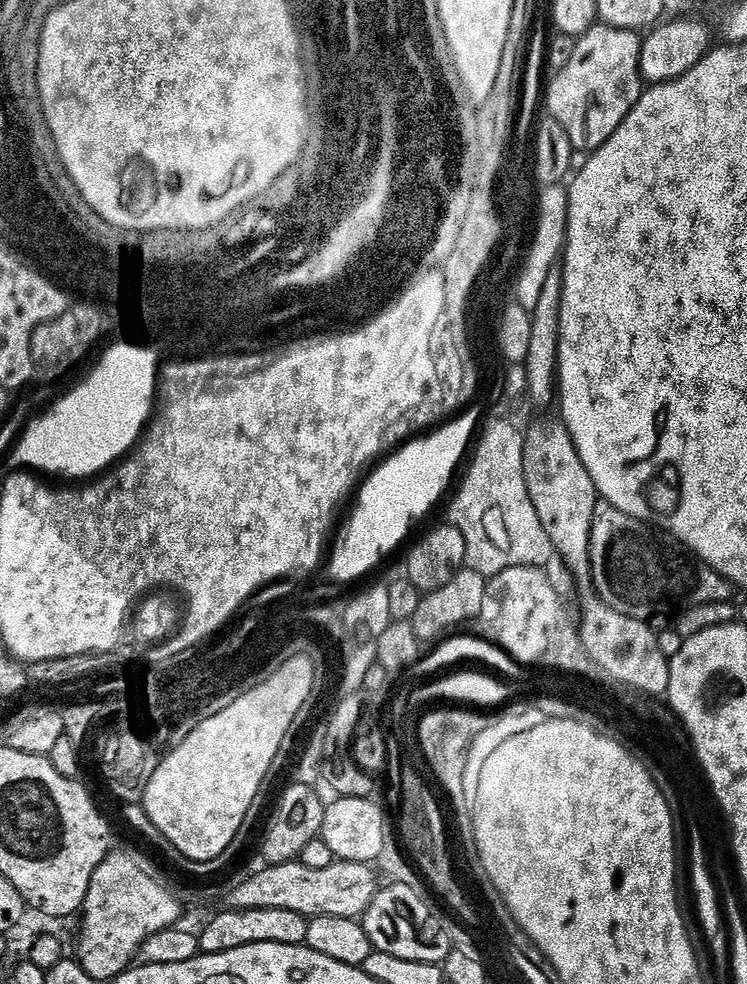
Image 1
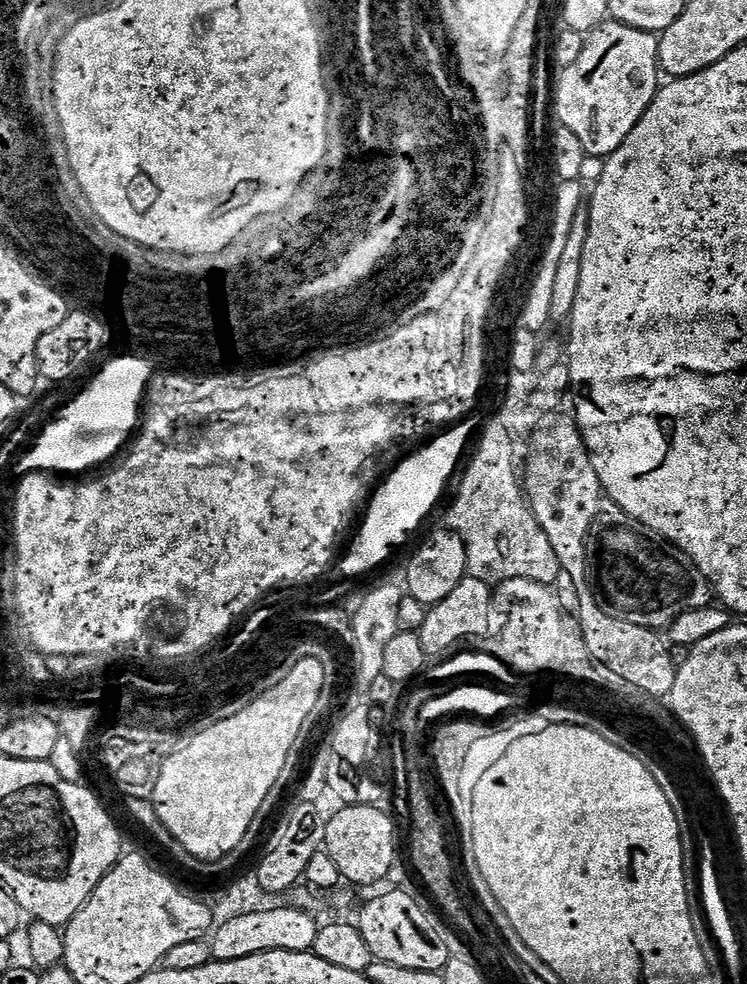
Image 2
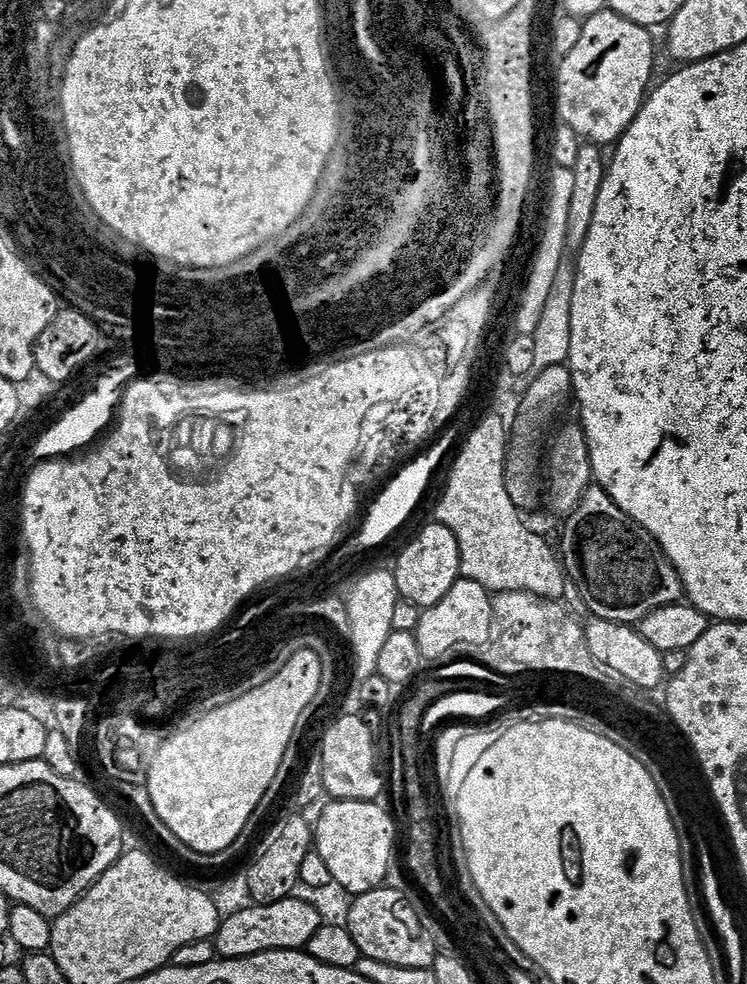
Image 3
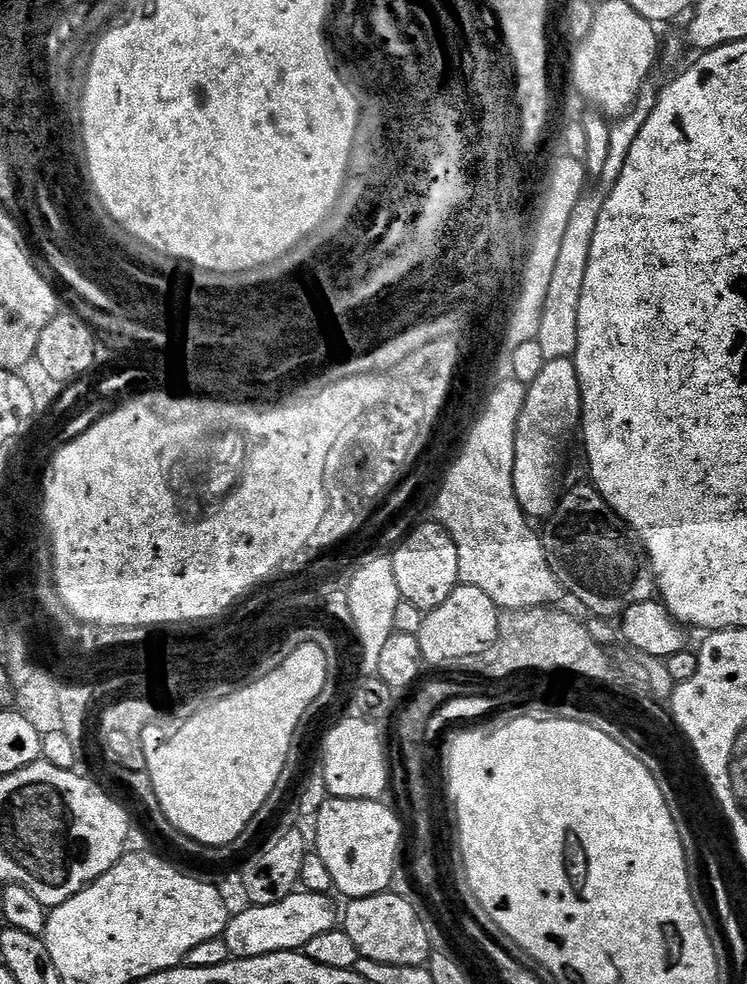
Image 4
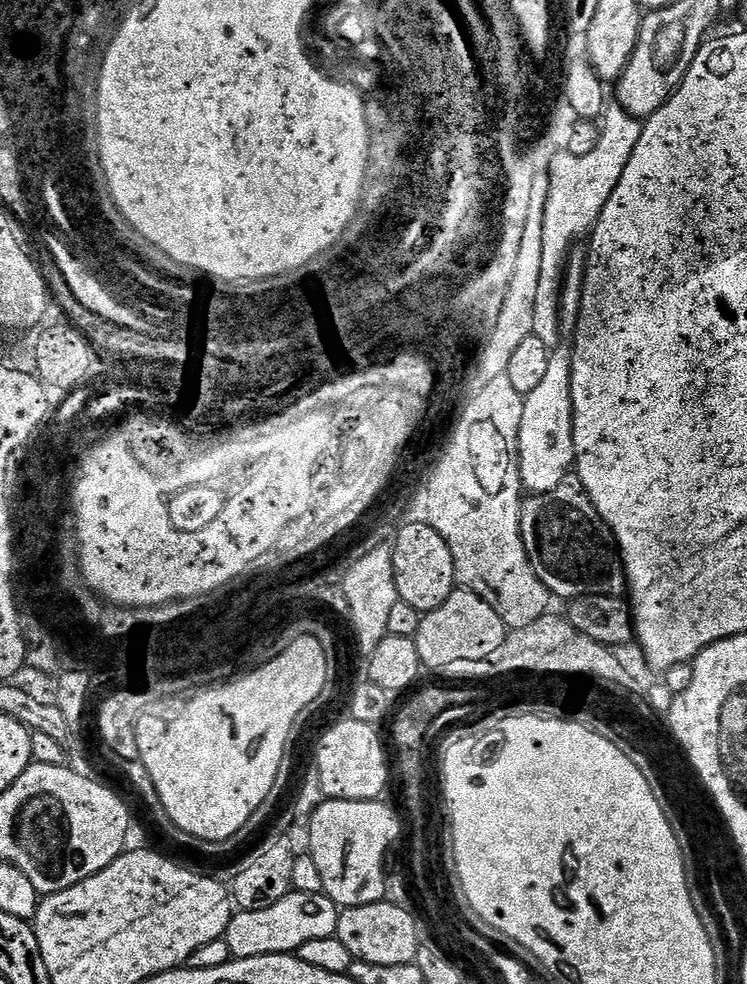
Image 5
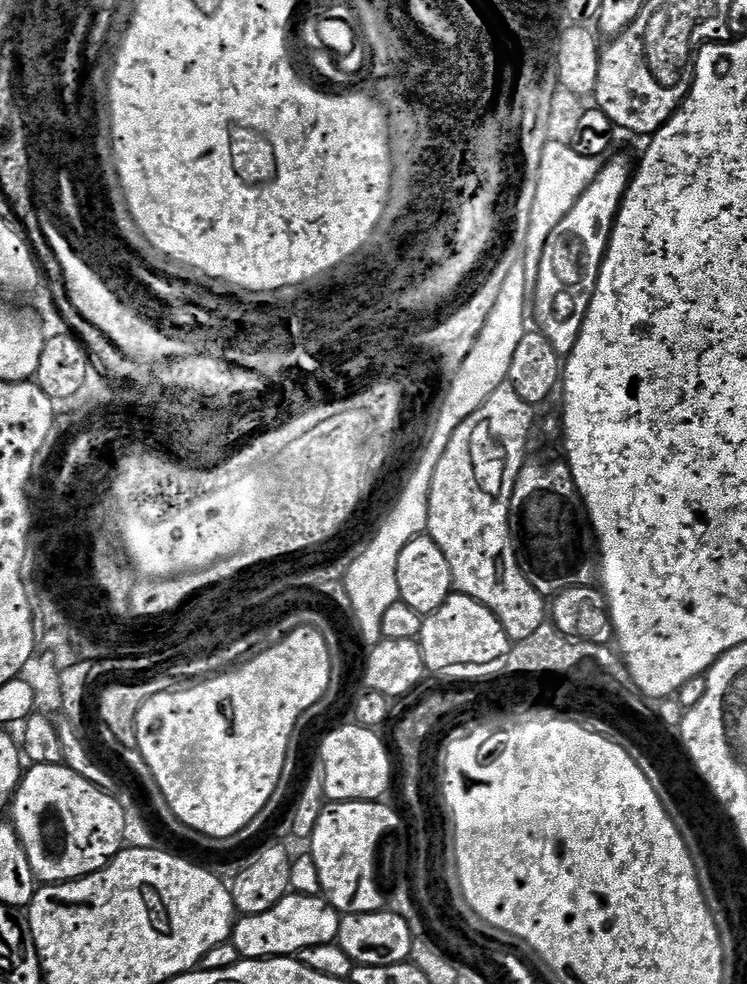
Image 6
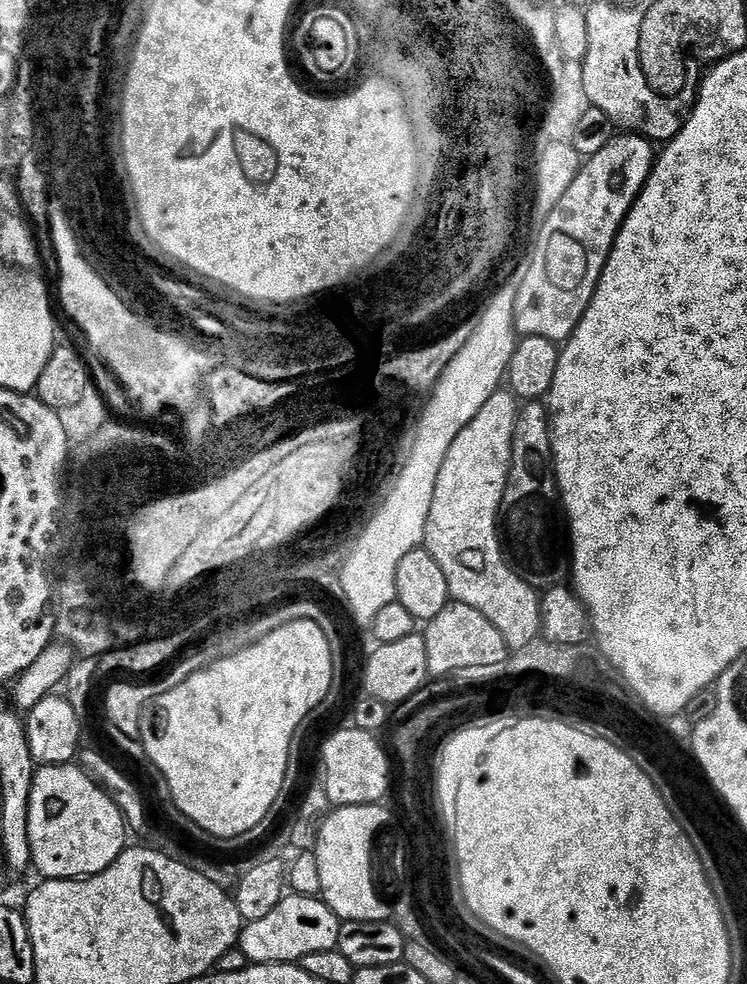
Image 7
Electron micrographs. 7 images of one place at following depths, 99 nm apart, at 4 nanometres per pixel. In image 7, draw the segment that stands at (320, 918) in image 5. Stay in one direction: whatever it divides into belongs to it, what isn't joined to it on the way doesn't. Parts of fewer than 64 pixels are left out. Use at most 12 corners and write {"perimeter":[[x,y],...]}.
{"perimeter":[[288,894],[245,923],[252,964],[294,964],[335,948],[341,923],[323,899]]}

